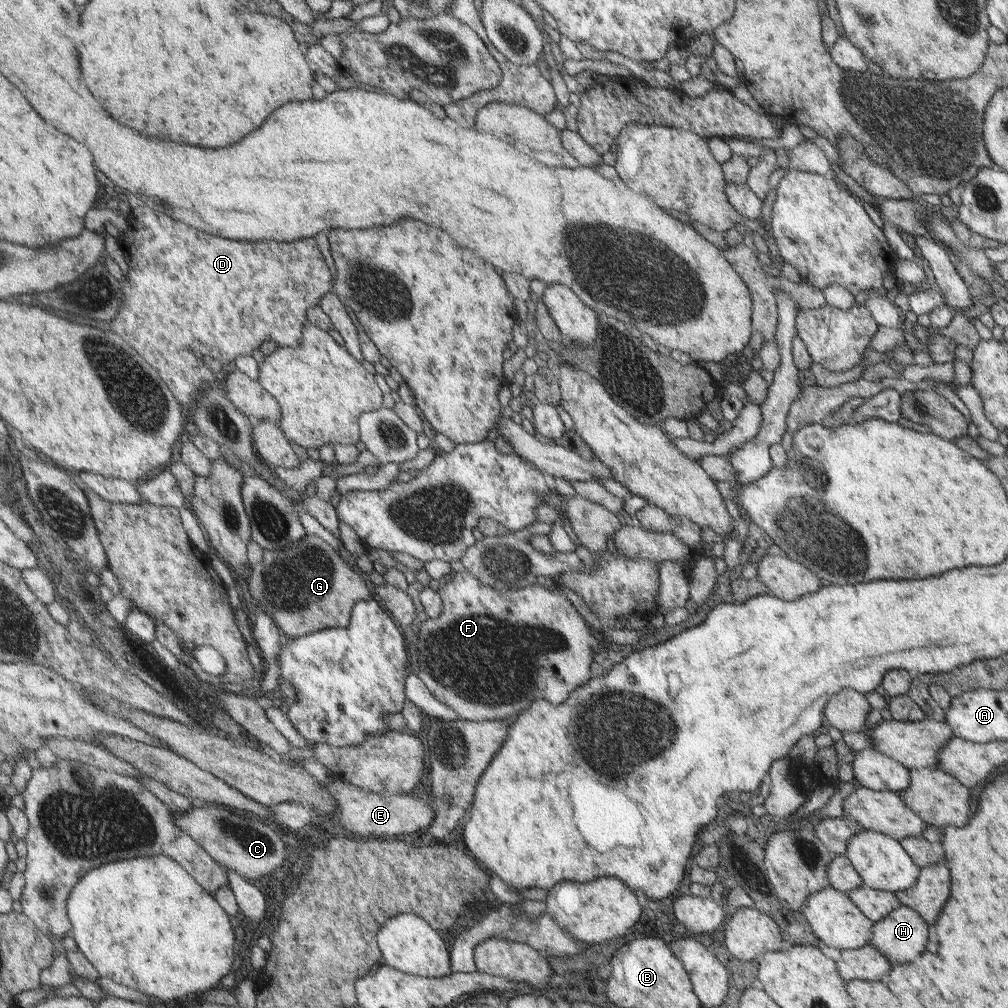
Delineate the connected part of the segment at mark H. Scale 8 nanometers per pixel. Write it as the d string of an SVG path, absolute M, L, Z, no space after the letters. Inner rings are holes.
M900 905L886 918L873 924L869 944L887 956L891 967L911 962L925 950L928 925L915 909Z

